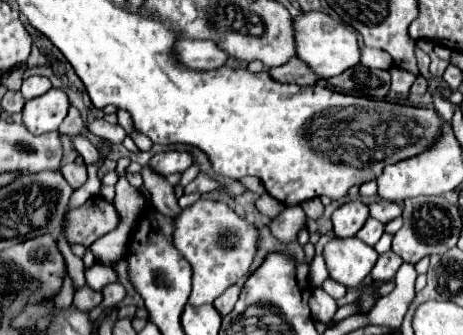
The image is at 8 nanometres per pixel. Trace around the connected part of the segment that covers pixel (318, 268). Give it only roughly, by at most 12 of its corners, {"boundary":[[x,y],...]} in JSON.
{"boundary":[[321,244],[311,262],[311,280],[317,288],[329,278]]}

